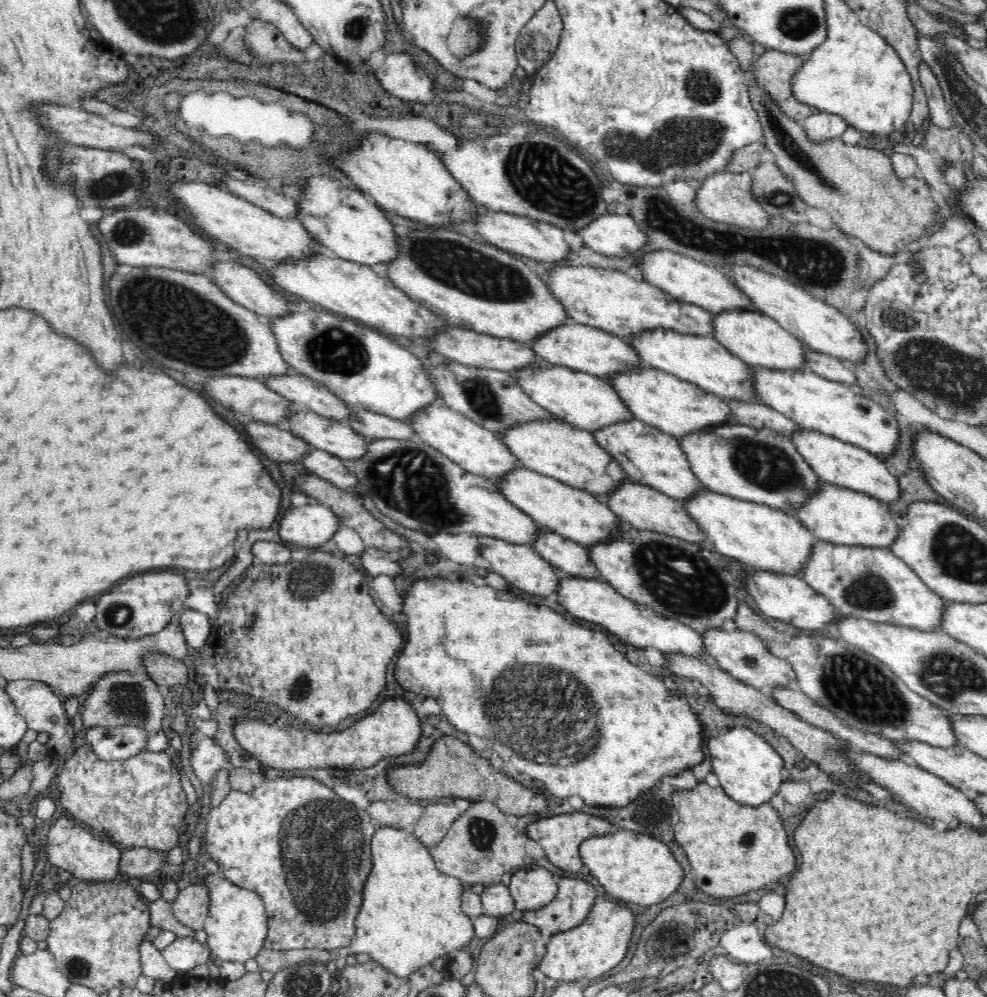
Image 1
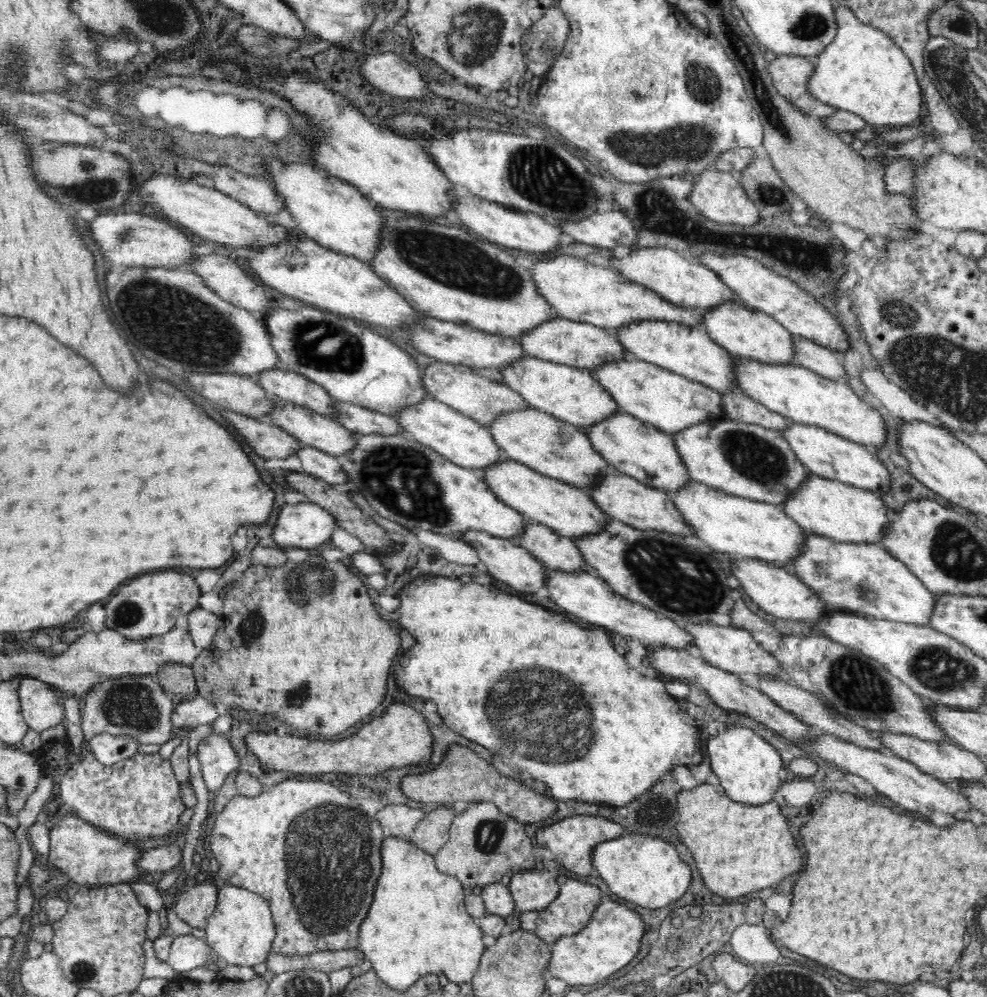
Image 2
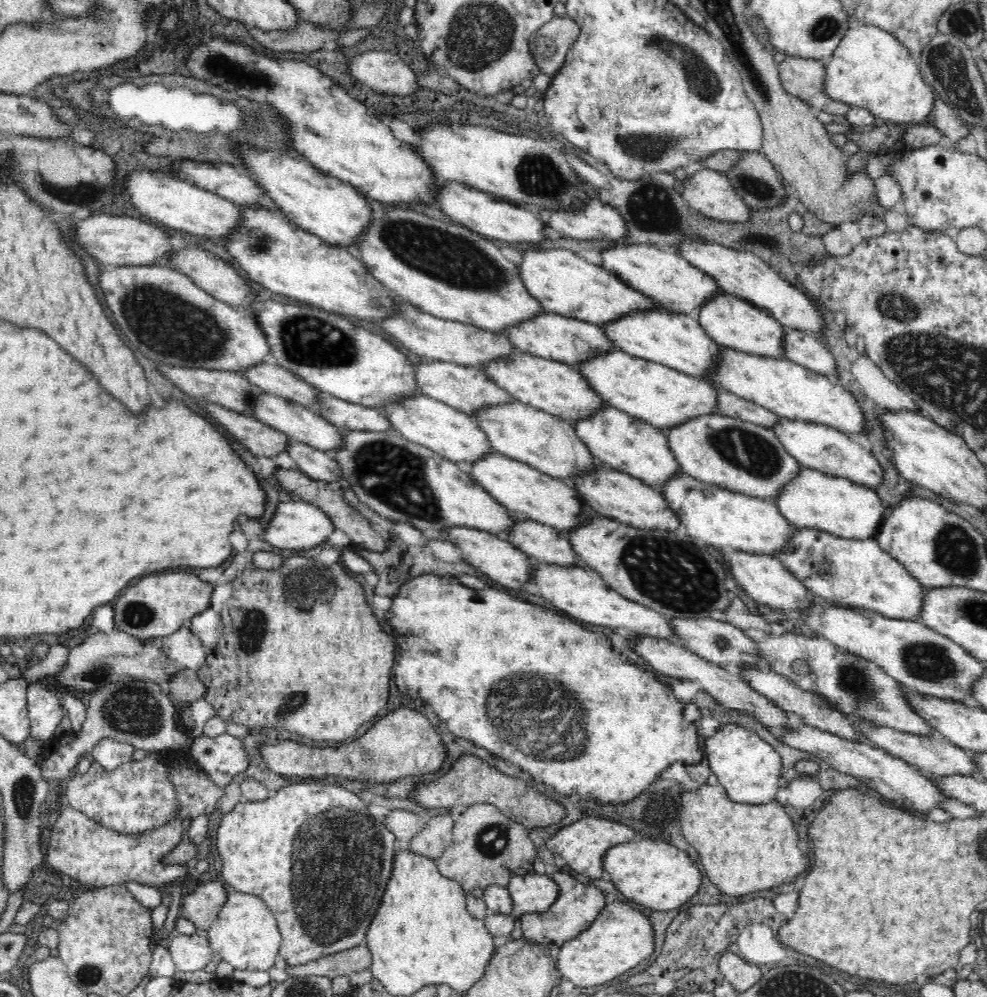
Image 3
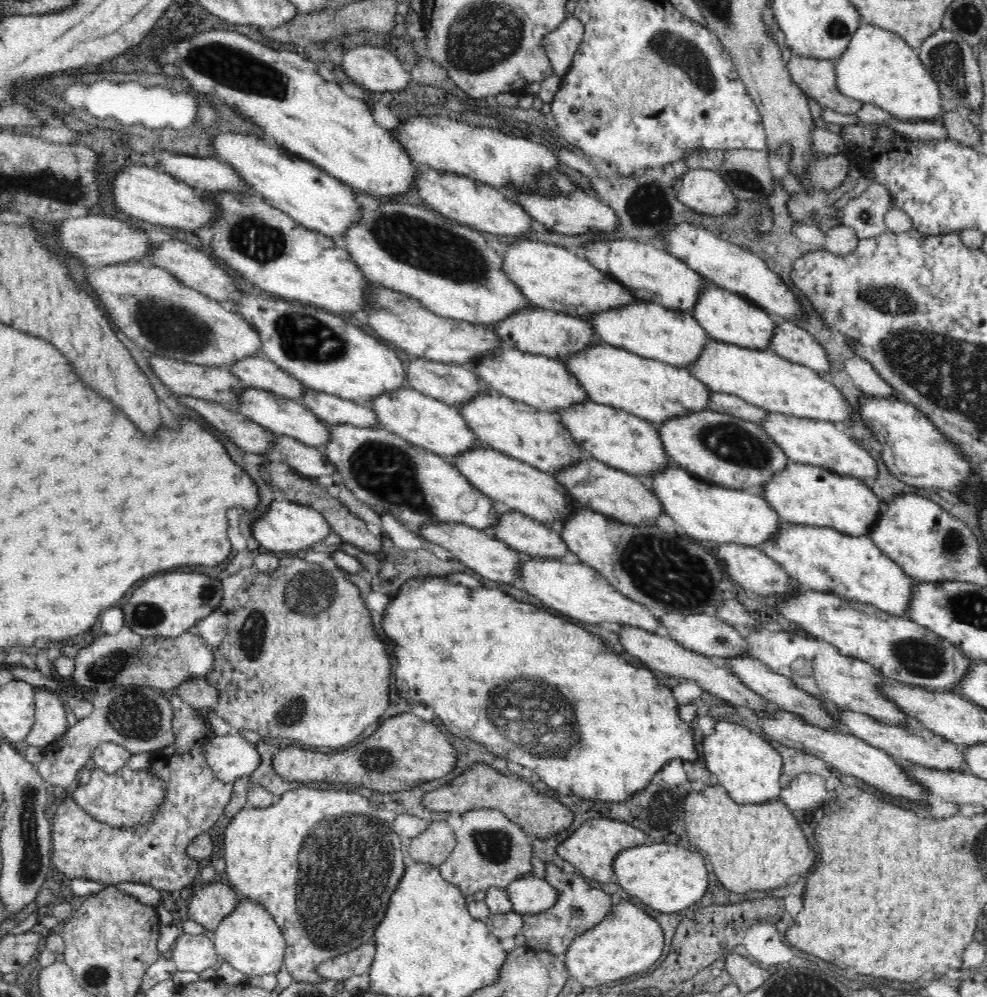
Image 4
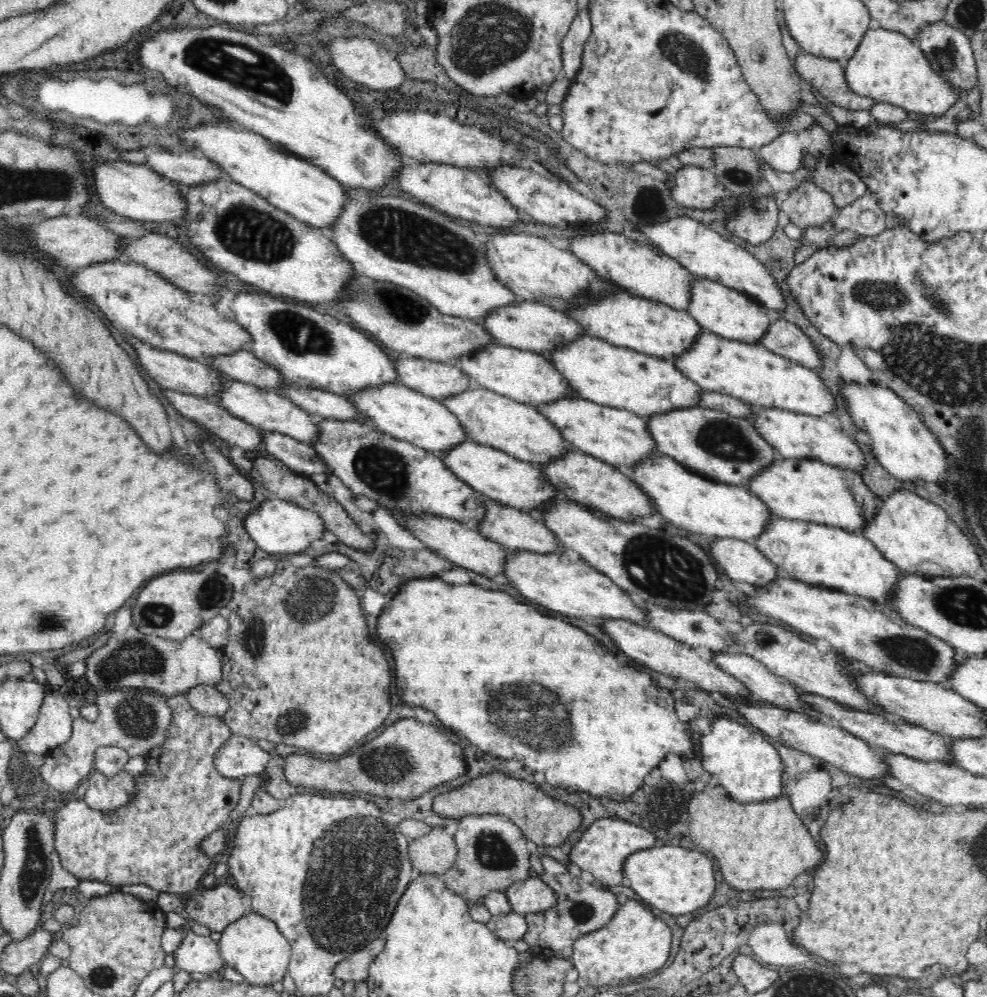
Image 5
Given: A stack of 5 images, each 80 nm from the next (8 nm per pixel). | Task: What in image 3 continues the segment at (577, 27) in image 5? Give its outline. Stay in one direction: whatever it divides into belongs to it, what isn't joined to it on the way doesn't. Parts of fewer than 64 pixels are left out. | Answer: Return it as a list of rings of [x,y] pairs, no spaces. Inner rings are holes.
[[[559,10],[550,22],[531,35],[528,45],[540,72],[552,77],[560,69],[565,53],[577,39],[579,29],[570,17]]]

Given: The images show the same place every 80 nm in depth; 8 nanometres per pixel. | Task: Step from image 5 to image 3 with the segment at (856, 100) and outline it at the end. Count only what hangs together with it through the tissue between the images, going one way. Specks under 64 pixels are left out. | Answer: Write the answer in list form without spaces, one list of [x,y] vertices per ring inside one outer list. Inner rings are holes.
[[[785,55],[777,64],[777,76],[780,79],[781,90],[796,96],[801,102],[808,103],[814,111],[828,112],[845,116],[850,106],[825,98],[820,92],[823,81],[824,61]]]

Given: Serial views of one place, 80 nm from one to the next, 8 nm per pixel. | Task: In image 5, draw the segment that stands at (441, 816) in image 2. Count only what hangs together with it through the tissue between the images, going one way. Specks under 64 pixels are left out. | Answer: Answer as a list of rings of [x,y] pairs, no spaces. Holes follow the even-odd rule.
[[[442,825],[432,826],[424,836],[409,841],[408,856],[413,868],[421,873],[435,873],[442,876],[456,860],[455,837],[446,833]]]

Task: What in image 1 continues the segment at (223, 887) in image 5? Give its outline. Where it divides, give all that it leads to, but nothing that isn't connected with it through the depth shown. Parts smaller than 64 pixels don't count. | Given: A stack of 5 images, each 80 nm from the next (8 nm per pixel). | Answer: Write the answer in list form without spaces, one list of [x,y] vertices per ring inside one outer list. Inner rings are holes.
[[[191,884],[179,890],[172,902],[172,912],[180,924],[196,930],[202,930],[208,916],[209,892],[201,884]]]

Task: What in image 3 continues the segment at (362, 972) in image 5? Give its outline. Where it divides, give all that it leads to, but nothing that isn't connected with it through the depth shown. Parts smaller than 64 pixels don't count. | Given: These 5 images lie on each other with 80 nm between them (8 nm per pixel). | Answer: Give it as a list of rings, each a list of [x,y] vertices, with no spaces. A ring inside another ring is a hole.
[[[362,943],[357,947],[322,956],[300,966],[284,964],[284,967],[289,976],[327,976],[332,979],[366,970],[371,964],[372,954],[369,954],[368,947]]]

